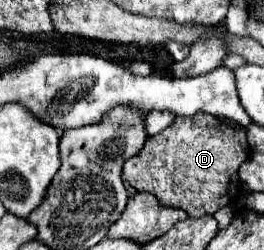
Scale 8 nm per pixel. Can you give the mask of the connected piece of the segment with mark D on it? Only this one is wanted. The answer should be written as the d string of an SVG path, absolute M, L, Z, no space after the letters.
M206 113L176 117L174 125L146 139L144 149L124 163L124 179L140 193L152 193L164 207L186 209L188 217L214 215L238 197L238 167L248 159L246 127L230 125Z

